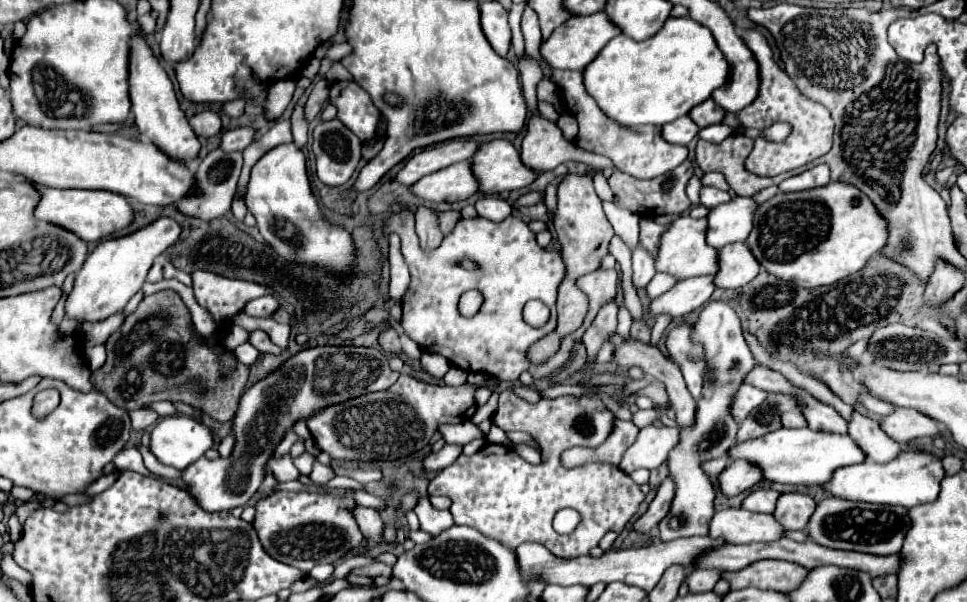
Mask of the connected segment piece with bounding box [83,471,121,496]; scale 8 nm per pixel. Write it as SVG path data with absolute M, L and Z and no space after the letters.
M121 471L118 473L110 473L107 475L102 475L100 478L98 478L96 481L94 481L83 494L86 494L88 496L94 496L96 494L99 494L105 490L107 490L119 477L121 474Z

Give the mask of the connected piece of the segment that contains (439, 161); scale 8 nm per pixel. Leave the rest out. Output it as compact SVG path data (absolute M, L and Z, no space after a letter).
M454 138L454 140L440 142L436 146L428 146L428 150L416 152L406 160L406 166L398 172L396 180L406 186L412 186L420 178L436 170L442 170L456 162L470 160L478 148L480 148L480 142L470 138Z

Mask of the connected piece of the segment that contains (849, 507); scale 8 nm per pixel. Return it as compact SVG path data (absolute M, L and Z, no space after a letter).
M834 496L818 502L808 524L810 538L820 546L880 556L898 554L908 530L910 518L902 506L870 506L870 502L848 502Z

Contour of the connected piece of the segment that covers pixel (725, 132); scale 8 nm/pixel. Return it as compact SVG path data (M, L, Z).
M712 124L712 126L702 128L698 136L702 140L708 140L708 142L722 142L730 134L732 134L732 128L730 126L726 126L726 124Z

